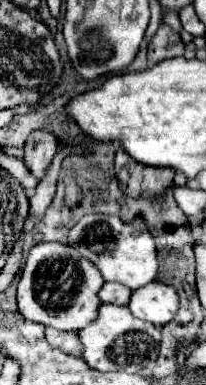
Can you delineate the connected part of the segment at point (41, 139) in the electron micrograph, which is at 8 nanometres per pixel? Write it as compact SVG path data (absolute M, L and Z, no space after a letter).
M33 131L25 143L23 163L41 179L49 167L53 155L57 153L57 137L51 131Z

